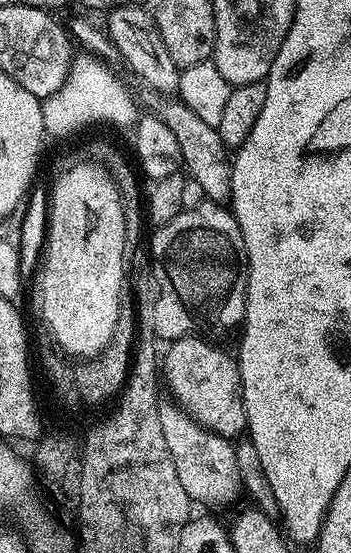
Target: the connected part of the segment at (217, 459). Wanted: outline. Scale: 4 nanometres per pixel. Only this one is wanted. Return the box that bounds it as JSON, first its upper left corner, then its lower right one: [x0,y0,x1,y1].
[158,402,244,507]

